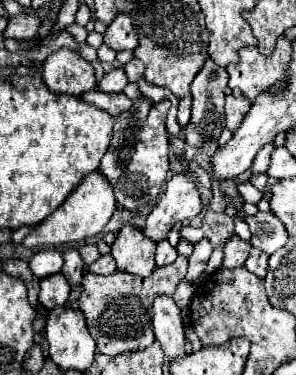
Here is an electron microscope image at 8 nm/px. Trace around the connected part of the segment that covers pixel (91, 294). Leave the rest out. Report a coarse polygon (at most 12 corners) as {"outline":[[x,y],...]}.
{"outline":[[188,257],[150,277],[86,273],[80,311],[104,355],[154,343],[152,301]]}

